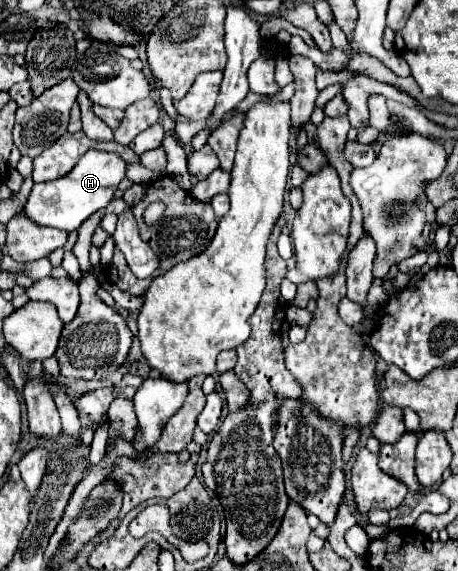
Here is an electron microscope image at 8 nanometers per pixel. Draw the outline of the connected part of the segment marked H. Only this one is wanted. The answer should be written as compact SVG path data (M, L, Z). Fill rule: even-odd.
M91 148L79 158L75 168L63 178L35 184L23 214L41 226L59 228L65 232L77 230L91 214L105 208L113 200L113 194L119 182L125 178L127 166L129 166L127 160L123 160L117 152L105 152L105 150Z

